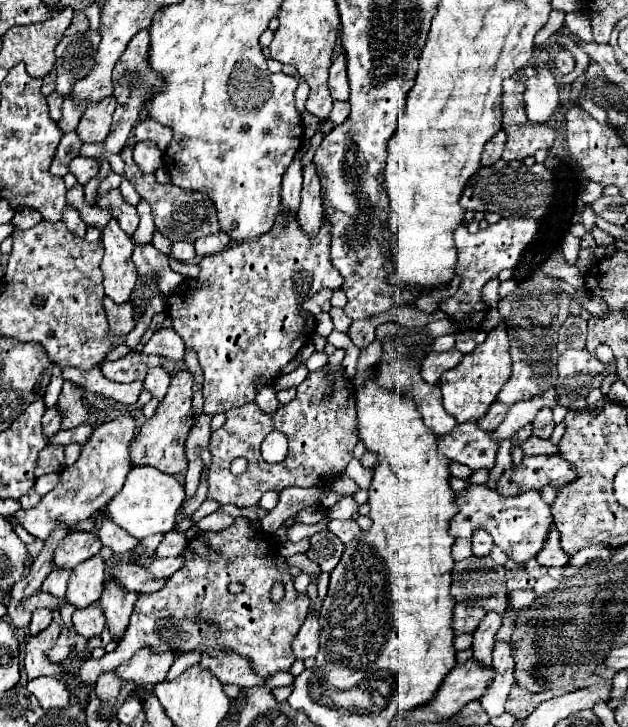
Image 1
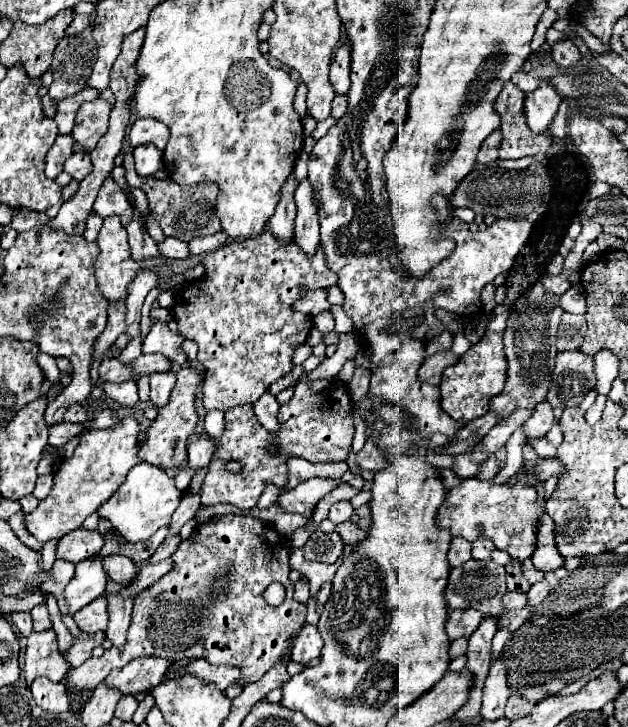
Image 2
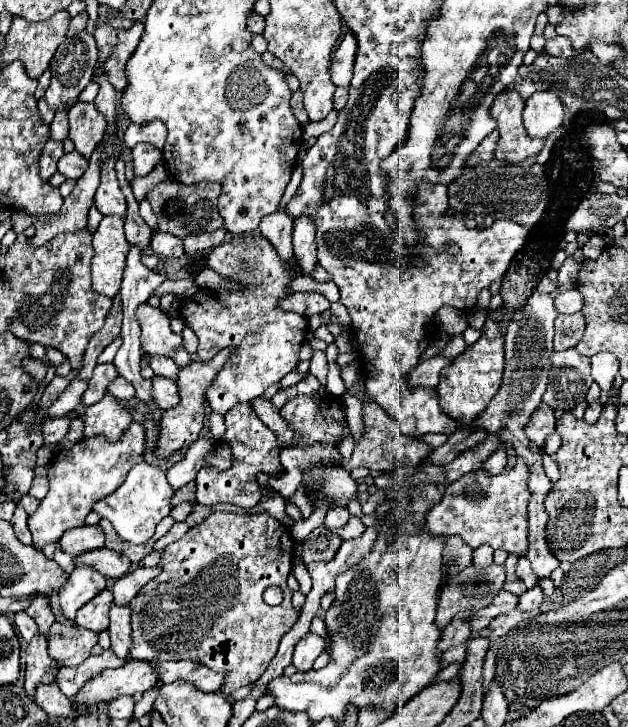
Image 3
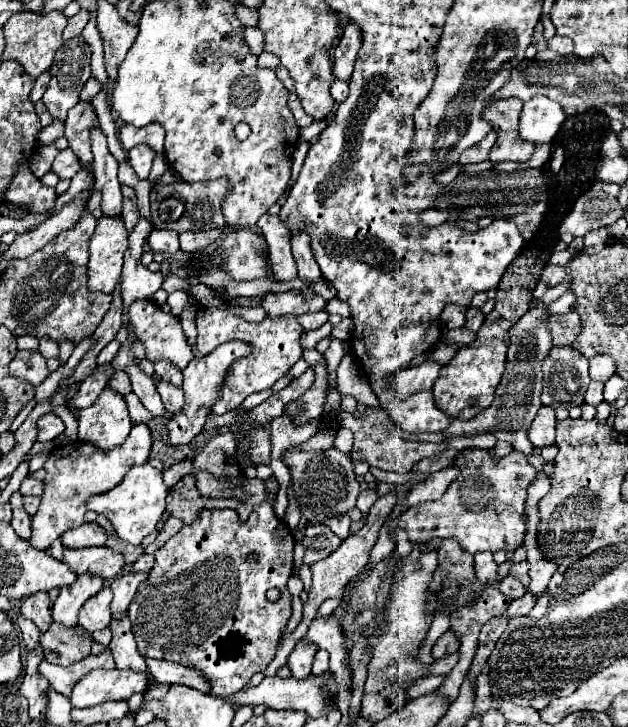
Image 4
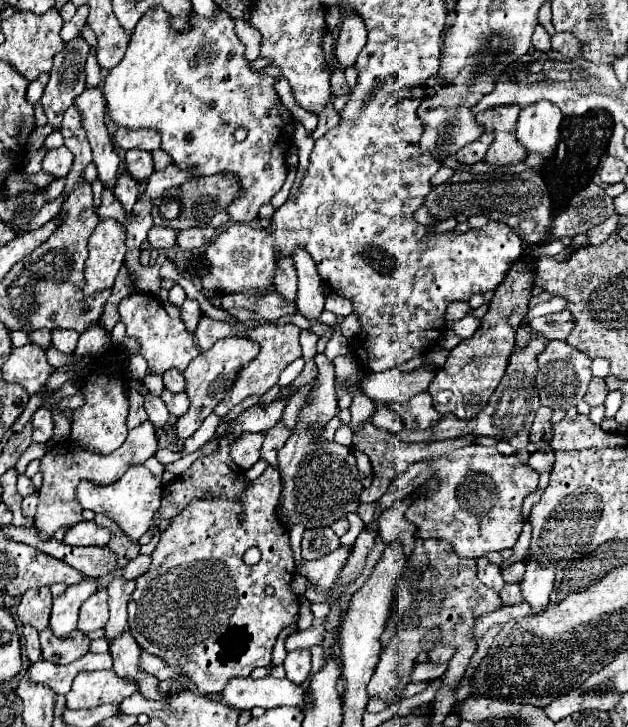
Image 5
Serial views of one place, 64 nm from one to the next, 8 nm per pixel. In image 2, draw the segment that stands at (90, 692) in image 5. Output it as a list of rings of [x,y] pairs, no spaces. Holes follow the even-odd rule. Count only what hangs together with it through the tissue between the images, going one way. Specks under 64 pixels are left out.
[[[154,656],[136,658],[128,662],[124,668],[112,670],[108,678],[104,678],[104,684],[112,690],[118,690],[122,694],[132,694],[132,696],[140,692],[150,692],[156,684],[162,682],[168,664],[170,664],[168,660],[154,658]]]

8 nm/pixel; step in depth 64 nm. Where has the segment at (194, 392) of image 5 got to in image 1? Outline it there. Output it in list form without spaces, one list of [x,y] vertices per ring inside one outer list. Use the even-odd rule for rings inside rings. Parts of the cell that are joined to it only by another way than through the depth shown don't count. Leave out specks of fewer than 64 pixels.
[[[180,370],[174,374],[168,396],[160,402],[154,418],[146,420],[140,434],[132,442],[132,466],[154,466],[158,470],[174,470],[170,474],[182,474],[186,470],[186,436],[194,424],[194,410],[192,410],[192,390],[194,376],[188,370]]]

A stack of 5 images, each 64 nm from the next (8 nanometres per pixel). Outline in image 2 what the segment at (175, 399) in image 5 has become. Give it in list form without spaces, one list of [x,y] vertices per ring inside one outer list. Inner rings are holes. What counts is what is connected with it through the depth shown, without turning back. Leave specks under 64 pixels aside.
[[[176,372],[150,374],[150,400],[154,402],[154,406],[162,408],[164,404],[168,404],[174,384],[176,384]]]

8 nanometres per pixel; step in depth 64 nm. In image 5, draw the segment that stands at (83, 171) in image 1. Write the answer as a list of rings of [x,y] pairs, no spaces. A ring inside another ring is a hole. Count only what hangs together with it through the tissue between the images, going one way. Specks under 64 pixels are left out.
[[[66,146],[48,150],[44,160],[42,160],[42,172],[52,174],[54,178],[66,178],[66,174],[70,172],[72,166],[72,152]]]

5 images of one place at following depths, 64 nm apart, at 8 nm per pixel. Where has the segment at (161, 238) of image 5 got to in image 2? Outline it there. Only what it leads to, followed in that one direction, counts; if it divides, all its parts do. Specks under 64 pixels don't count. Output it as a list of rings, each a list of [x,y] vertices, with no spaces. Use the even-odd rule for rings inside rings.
[[[172,236],[164,238],[164,242],[160,242],[158,248],[160,248],[160,254],[166,258],[188,258],[188,254],[190,254],[188,244],[178,238],[172,238]]]

